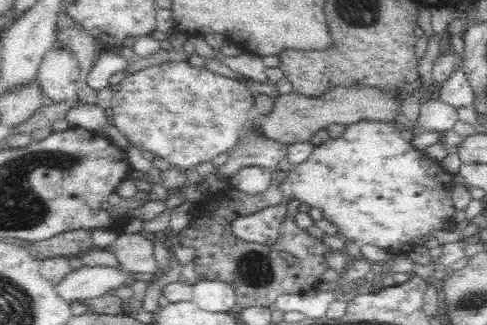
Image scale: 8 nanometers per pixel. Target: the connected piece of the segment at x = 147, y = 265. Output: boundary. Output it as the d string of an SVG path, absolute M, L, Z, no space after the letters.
M119 232L116 240L107 249L113 251L123 270L130 273L139 272L144 278L149 278L158 268L153 254L152 237L142 232Z

